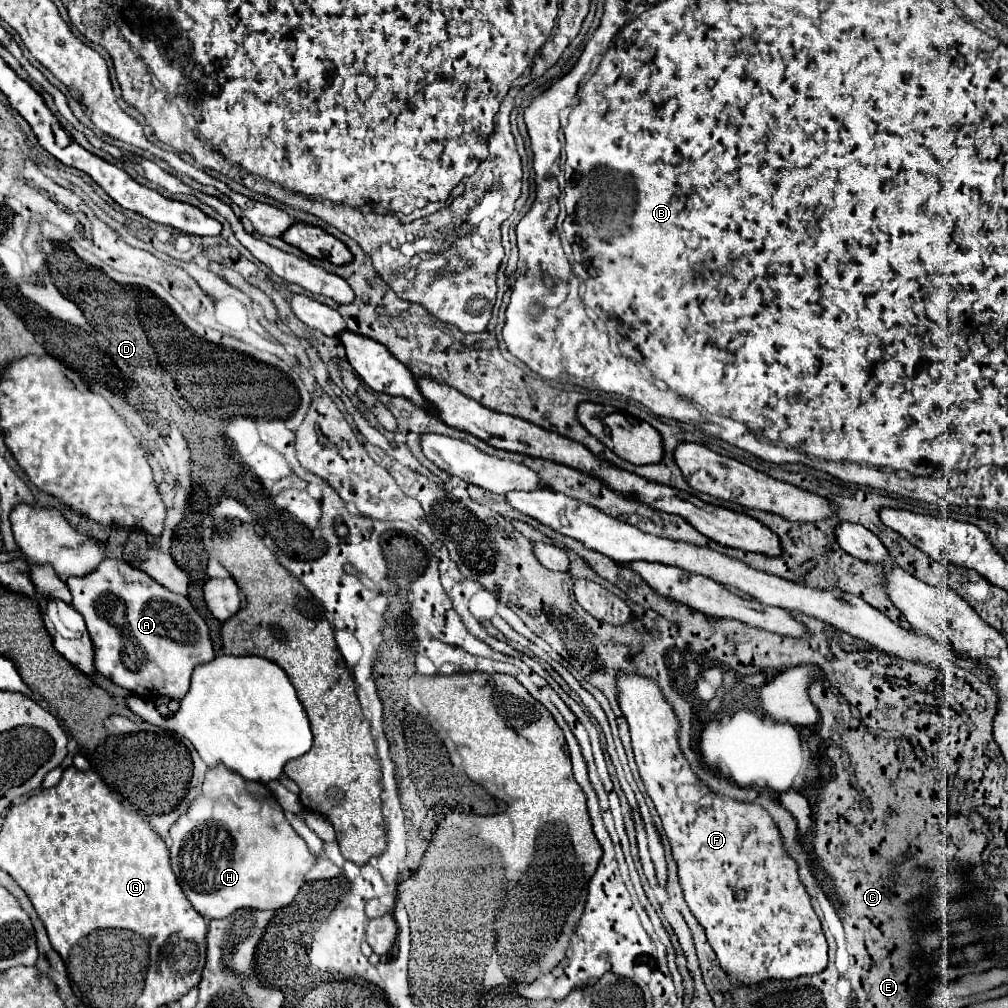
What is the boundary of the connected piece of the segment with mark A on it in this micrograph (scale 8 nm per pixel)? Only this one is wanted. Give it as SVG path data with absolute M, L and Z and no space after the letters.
M119 558L103 560L99 568L87 576L69 578L67 586L73 596L73 608L85 618L93 642L93 662L97 672L137 696L167 696L171 700L181 700L189 690L189 678L195 666L211 662L215 658L209 640L209 628L193 608L189 598L171 594L171 590L155 582L151 576L137 568L131 568Z

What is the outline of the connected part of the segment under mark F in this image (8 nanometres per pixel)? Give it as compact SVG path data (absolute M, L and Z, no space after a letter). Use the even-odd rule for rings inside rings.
M619 676L617 686L619 706L631 730L631 744L639 776L661 816L665 834L669 838L671 852L677 862L683 898L691 914L705 928L721 968L731 980L751 986L767 978L791 980L797 976L823 972L827 966L827 942L821 932L821 922L811 908L809 894L797 876L797 864L785 852L779 830L771 816L757 804L737 802L713 794L695 774L691 774L689 762L683 758L677 742L677 716L653 680L645 676Z

